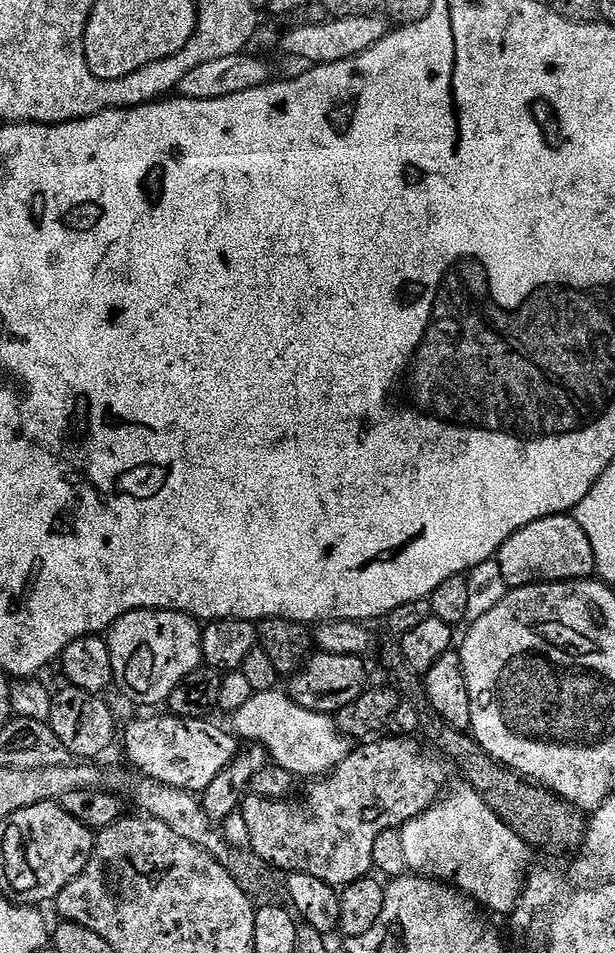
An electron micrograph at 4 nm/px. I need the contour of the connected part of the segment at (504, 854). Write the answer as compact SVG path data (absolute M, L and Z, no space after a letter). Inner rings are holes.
M469 786L453 787L399 831L405 869L454 888L460 884L525 884L533 867L531 845L514 834Z

